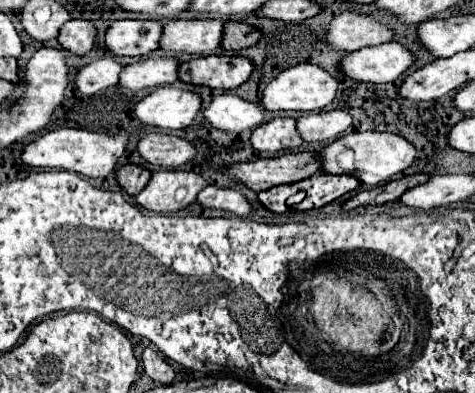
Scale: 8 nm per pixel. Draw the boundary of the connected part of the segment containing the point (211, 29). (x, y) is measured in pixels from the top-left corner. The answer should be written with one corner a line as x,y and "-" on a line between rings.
175,19
163,25
161,49
207,55
221,45
223,19

